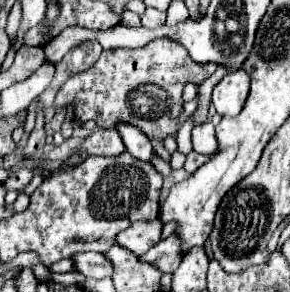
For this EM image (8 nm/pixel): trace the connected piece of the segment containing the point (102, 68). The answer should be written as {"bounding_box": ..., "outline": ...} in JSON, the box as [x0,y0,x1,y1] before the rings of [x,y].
{"bounding_box":[44,37,216,139],"outline":[[[160,37],[150,41],[144,47],[138,49],[114,49],[114,51],[102,51],[100,59],[86,71],[72,75],[62,89],[58,91],[53,106],[44,111],[45,123],[51,121],[55,115],[57,107],[74,103],[74,113],[76,119],[86,123],[86,121],[96,121],[100,127],[114,129],[120,123],[138,127],[148,139],[164,139],[168,135],[176,135],[180,129],[180,113],[184,109],[184,99],[182,99],[182,89],[190,81],[199,85],[216,71],[216,63],[196,63],[192,61],[190,53],[182,47],[182,43],[170,39],[170,37]]]}

